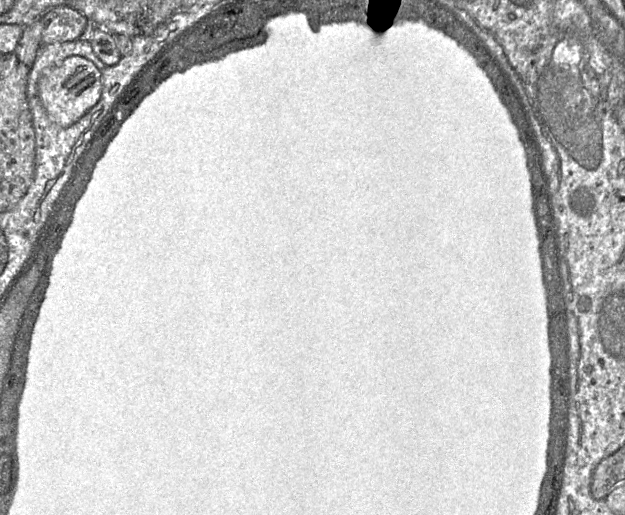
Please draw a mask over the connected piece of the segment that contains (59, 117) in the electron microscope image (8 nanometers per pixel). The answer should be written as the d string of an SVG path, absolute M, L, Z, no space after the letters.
M70 56L61 64L43 71L38 80L38 93L50 119L62 127L70 126L100 99L102 93L101 70L84 57Z

